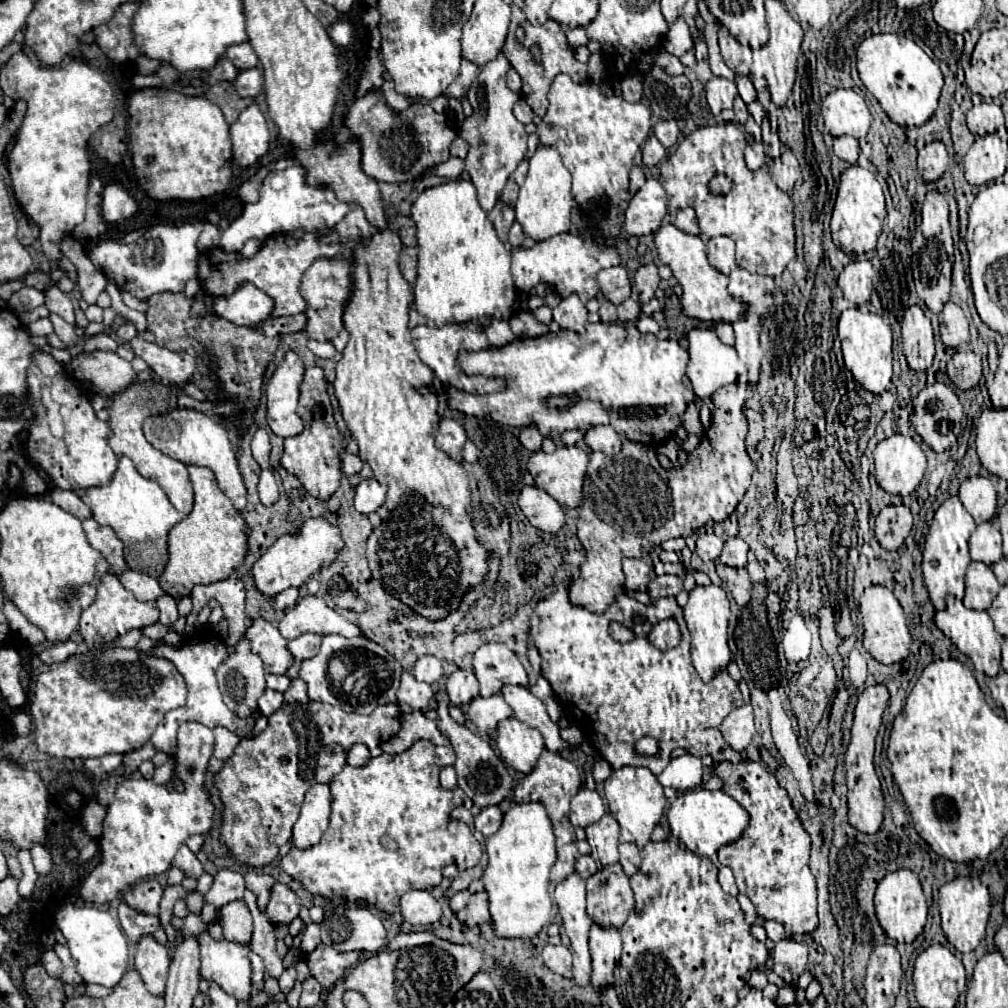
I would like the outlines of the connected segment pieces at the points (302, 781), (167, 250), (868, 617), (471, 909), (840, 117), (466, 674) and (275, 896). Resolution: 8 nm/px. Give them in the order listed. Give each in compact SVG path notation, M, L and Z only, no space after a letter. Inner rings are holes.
M292 679L290 689L284 693L284 705L268 717L268 729L254 739L242 739L236 753L224 763L224 769L216 775L216 787L220 789L224 803L220 841L232 849L232 855L240 863L254 867L268 865L278 855L278 849L292 837L292 827L298 819L308 787L314 783L328 783L338 771L342 771L342 767L346 765L346 753L354 743L366 745L374 757L374 749L381 748L384 741L388 741L400 731L400 719L402 711L398 703L382 705L370 715L358 715L346 713L340 707L328 703L308 701L306 683L302 683L300 679Z
M190 223L190 229L158 225L158 231L148 231L144 239L138 243L122 245L116 241L98 243L88 257L92 263L106 275L106 279L114 281L122 291L132 293L138 299L148 299L154 293L180 293L184 291L186 281L196 279L198 271L198 249L196 239L202 233L202 223Z
M884 585L866 587L860 597L860 613L862 613L862 623L864 623L864 649L878 663L892 665L910 655L912 637L908 631L908 621L906 621L902 605L898 603L896 595L888 587Z
M480 891L478 895L472 895L466 913L460 915L460 919L468 925L482 925L482 923L490 923L490 909L488 909L488 893Z
M836 89L822 101L822 117L826 129L834 135L850 135L854 139L866 137L872 115L864 97L852 89Z
M458 669L446 679L446 691L454 705L466 705L470 699L478 697L478 679L474 671Z
M274 883L274 887L270 889L270 899L262 913L272 925L278 925L278 923L290 925L298 917L300 907L302 907L300 897L288 885Z

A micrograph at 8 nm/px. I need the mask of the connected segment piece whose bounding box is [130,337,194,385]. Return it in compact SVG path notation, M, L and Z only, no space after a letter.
M134 337L132 341L134 355L144 359L150 369L156 371L156 375L164 383L176 383L184 385L192 373L194 373L194 359L186 353L172 353L166 347L158 347L156 343L144 341L140 337Z

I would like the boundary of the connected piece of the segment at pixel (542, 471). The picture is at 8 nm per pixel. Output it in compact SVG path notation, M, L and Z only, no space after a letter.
M558 447L554 453L536 451L528 461L528 471L536 485L554 497L562 507L578 507L588 455L580 447Z

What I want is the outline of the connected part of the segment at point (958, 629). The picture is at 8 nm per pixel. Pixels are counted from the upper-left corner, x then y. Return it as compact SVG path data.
M948 595L946 597L946 607L942 611L936 611L934 615L936 627L964 653L972 659L974 669L980 673L986 673L994 677L1000 671L1000 643L998 643L998 633L994 629L994 621L986 611L974 611L966 609L962 601L956 597Z

